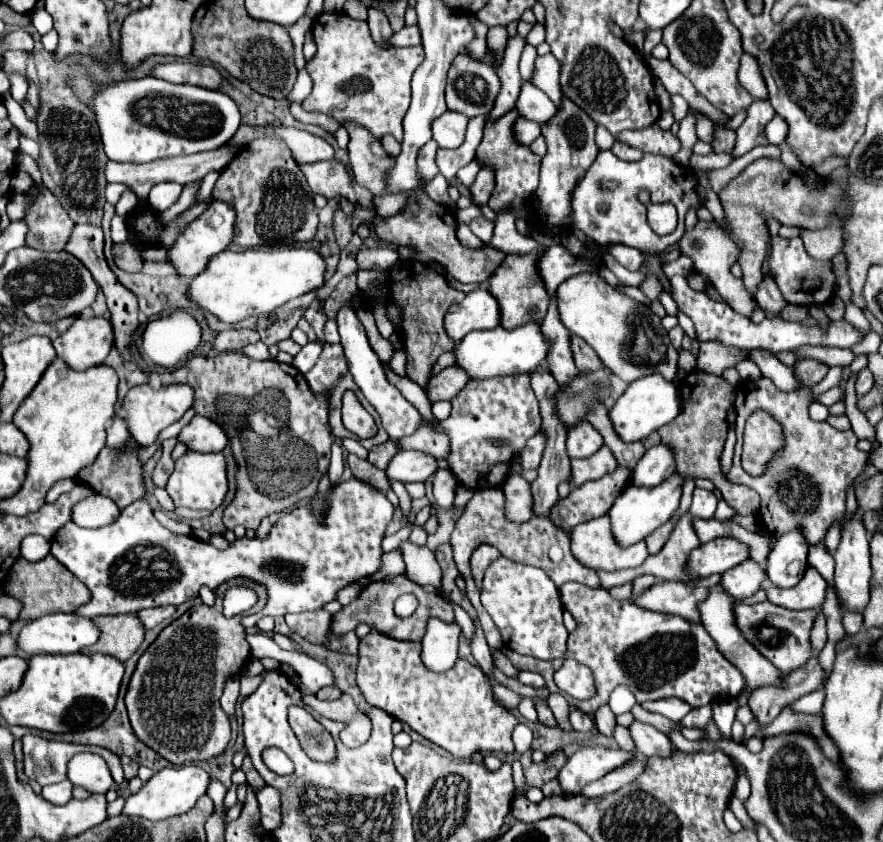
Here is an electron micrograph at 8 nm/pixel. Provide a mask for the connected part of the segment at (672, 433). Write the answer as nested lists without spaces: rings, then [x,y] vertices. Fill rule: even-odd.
[[[690,372],[684,380],[678,382],[680,394],[684,394],[684,408],[676,420],[662,426],[658,434],[664,444],[670,444],[676,452],[676,466],[680,474],[688,474],[692,478],[708,478],[722,492],[722,498],[732,506],[738,514],[748,516],[758,512],[756,492],[748,486],[732,484],[724,478],[720,468],[720,456],[726,442],[728,422],[726,412],[734,404],[734,386],[730,386],[722,376],[708,376],[706,372]]]

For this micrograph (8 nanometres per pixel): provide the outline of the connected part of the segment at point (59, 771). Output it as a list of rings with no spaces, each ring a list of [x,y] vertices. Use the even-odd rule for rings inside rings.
[[[26,734],[22,738],[22,744],[24,744],[24,772],[26,772],[28,778],[36,780],[40,786],[48,786],[48,784],[56,784],[56,782],[66,780],[66,764],[78,752],[94,752],[94,754],[102,756],[106,760],[110,772],[112,772],[114,782],[116,784],[122,784],[124,782],[124,772],[122,772],[120,756],[116,756],[114,752],[110,752],[106,748],[100,748],[100,746],[84,746],[84,744],[70,744],[70,742],[56,742],[56,740],[46,740],[46,738],[34,736],[34,734]]]

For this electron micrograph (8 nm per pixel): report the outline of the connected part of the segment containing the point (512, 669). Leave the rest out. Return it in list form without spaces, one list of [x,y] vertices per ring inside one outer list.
[[[494,650],[494,654],[496,654],[496,656],[494,656],[494,664],[496,664],[496,668],[502,670],[508,678],[516,678],[520,670],[518,670],[518,668],[516,668],[516,666],[506,658],[506,656],[500,656],[498,650]]]

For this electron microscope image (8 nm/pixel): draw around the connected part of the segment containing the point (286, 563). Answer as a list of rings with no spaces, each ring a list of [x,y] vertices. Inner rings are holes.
[[[352,478],[348,482],[338,482],[332,486],[328,498],[324,500],[324,516],[316,516],[310,508],[310,502],[300,502],[292,512],[278,518],[270,528],[266,538],[238,538],[224,550],[210,546],[208,542],[198,540],[196,536],[180,536],[164,528],[152,512],[152,506],[146,500],[136,500],[120,512],[120,518],[104,528],[86,530],[68,522],[51,540],[50,553],[90,590],[92,598],[88,604],[80,606],[76,614],[96,618],[104,614],[124,614],[140,612],[152,606],[164,604],[182,604],[198,596],[202,586],[216,590],[220,584],[232,578],[246,578],[266,586],[268,602],[262,610],[266,616],[286,616],[296,612],[314,612],[324,608],[328,602],[336,600],[336,594],[354,584],[360,578],[376,574],[382,566],[382,538],[388,522],[392,520],[392,504],[388,498],[370,488],[370,484]]]

